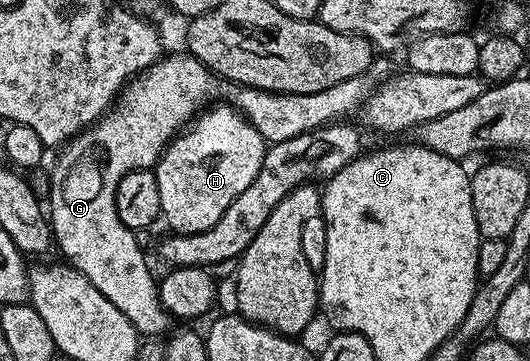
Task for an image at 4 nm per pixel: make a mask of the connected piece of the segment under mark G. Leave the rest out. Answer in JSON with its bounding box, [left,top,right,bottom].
[49,53,393,337]

